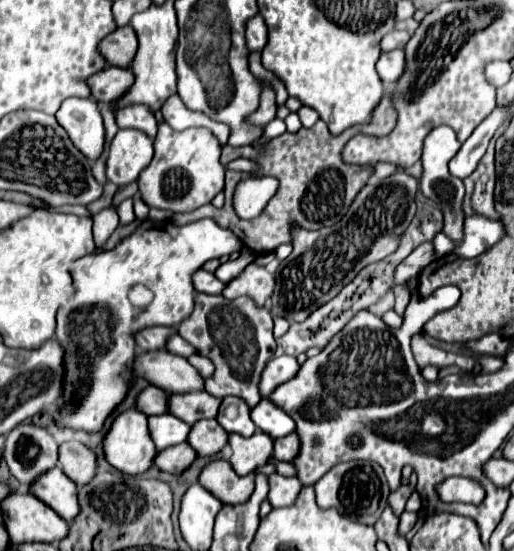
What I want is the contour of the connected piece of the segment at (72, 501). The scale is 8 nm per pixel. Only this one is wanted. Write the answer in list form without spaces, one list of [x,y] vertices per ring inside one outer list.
[[[52,468],[44,476],[40,476],[32,486],[32,494],[54,508],[66,522],[78,516],[78,486],[60,468]]]

